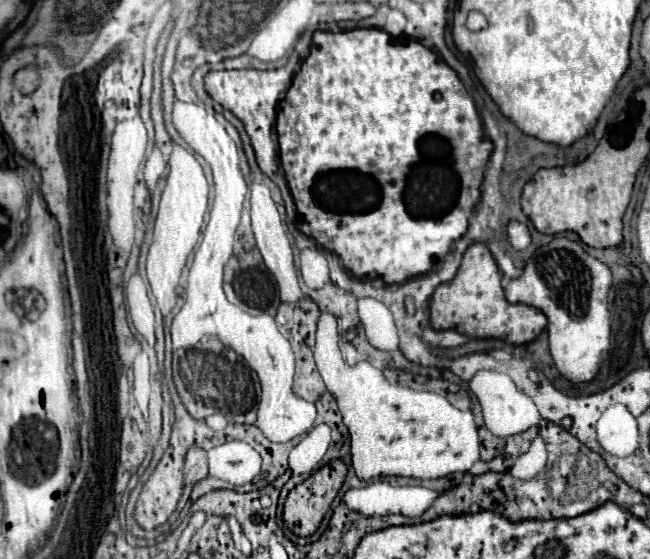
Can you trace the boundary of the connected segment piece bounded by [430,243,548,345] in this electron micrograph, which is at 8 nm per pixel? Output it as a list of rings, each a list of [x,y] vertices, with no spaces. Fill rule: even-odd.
[[[472,243],[462,257],[456,277],[436,287],[430,299],[430,325],[434,329],[454,329],[478,339],[506,339],[512,345],[534,341],[548,323],[544,313],[524,303],[508,303],[500,279],[502,275],[488,247],[484,243]]]

